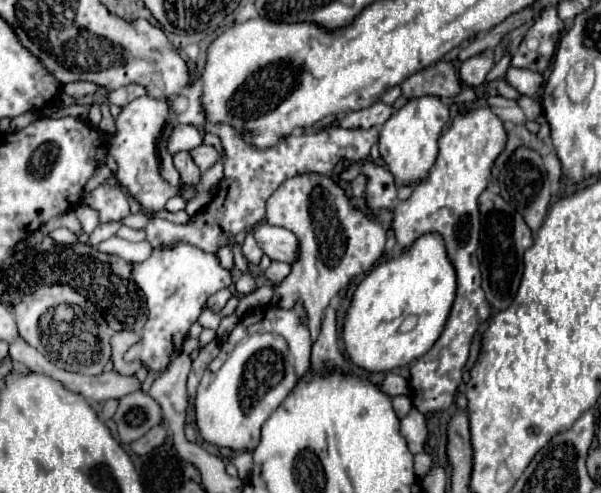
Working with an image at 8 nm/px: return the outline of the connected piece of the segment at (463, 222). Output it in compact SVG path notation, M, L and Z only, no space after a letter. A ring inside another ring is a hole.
M484 106L484 108L470 108L470 110L462 110L458 112L458 116L452 120L450 128L440 136L438 140L438 146L440 146L440 152L438 152L438 158L430 170L430 176L424 184L418 184L412 192L412 196L404 202L400 202L396 198L396 186L394 186L394 178L392 174L384 168L384 166L376 166L372 162L366 162L366 164L352 164L346 172L342 172L342 180L348 180L352 182L356 176L358 176L358 168L362 174L368 176L368 184L366 184L366 202L368 202L368 208L378 214L382 208L390 208L394 212L394 220L392 220L392 226L394 226L394 232L396 232L396 240L398 244L402 246L402 250L410 248L410 244L420 238L422 234L428 234L428 232L440 232L444 236L444 242L446 242L446 250L448 250L448 256L456 268L456 276L458 276L458 290L456 290L456 300L454 300L454 306L452 306L452 312L448 316L448 322L444 326L444 332L440 334L440 338L436 340L436 344L422 356L414 362L410 374L412 374L412 388L414 392L410 394L410 400L412 404L426 416L430 416L432 412L436 410L444 410L448 408L454 398L456 398L456 390L462 382L462 368L466 366L466 360L468 360L468 354L470 354L470 344L472 344L472 338L478 330L478 326L490 316L490 306L484 298L484 292L480 288L480 270L478 270L478 258L476 258L476 248L478 248L478 234L480 234L480 210L478 210L478 198L480 194L486 190L488 182L490 182L490 174L492 174L492 166L496 162L496 158L502 154L504 146L506 146L506 130L504 130L504 124L502 120L492 112L492 108Z

